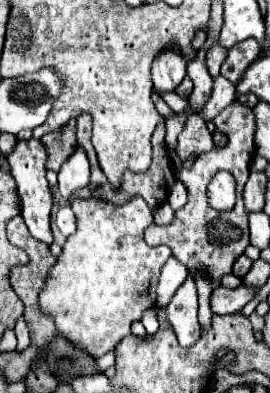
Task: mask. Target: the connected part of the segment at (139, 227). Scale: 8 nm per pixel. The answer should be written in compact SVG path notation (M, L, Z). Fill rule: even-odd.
M74 197L70 207L76 215L78 229L72 237L66 239L62 247L62 253L42 289L44 293L40 293L40 307L44 309L44 313L54 317L58 335L78 343L90 355L102 357L104 353L116 349L122 337L130 335L130 325L134 321L140 321L144 311L156 307L156 287L160 271L172 253L166 245L148 247L144 243L144 229L154 223L154 215L140 197L132 199L124 207L108 205L108 201L96 197L92 199Z

